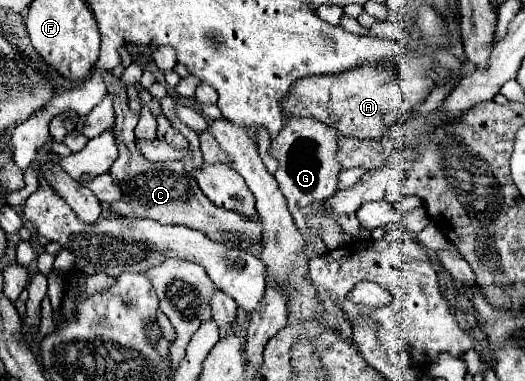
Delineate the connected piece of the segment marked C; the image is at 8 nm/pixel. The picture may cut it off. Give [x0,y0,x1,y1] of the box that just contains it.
[110,91,264,257]

